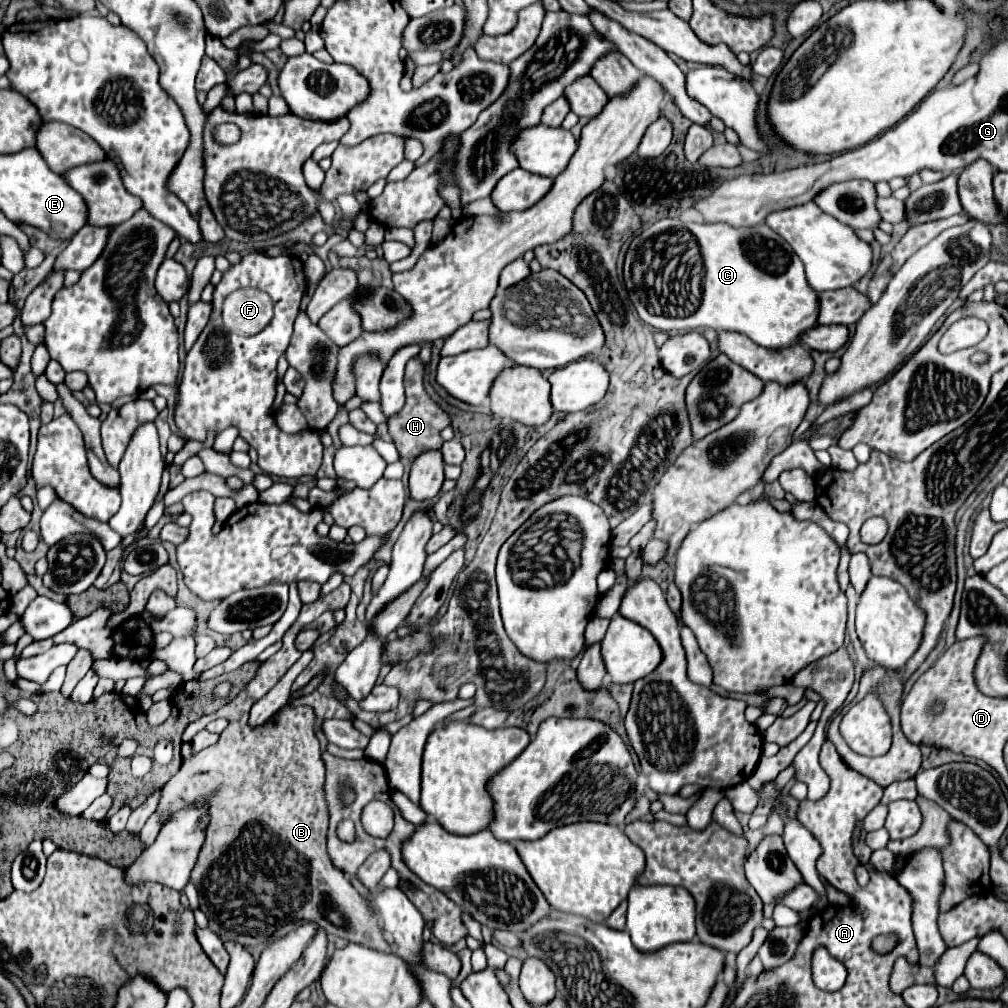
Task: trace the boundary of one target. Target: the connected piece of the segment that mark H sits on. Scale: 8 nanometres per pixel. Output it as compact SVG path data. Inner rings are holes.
M416 358L416 360L410 360L410 364L406 366L406 376L404 376L404 386L406 386L406 404L404 408L390 416L388 420L388 430L390 430L390 436L392 440L396 440L396 448L400 452L402 458L406 460L414 460L418 458L420 454L428 452L428 450L440 450L442 448L442 438L440 438L440 430L446 428L450 424L450 416L446 412L442 412L432 400L430 396L426 394L424 390L424 382L422 382L422 374L424 374L424 366L422 362Z

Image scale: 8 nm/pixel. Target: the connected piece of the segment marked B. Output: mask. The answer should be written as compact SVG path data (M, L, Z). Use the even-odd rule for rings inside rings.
M342 582L330 594L324 594L316 602L302 606L300 616L282 638L284 646L258 668L256 676L238 692L236 698L232 698L228 704L218 708L217 718L228 718L228 726L220 734L220 740L214 746L208 746L202 752L191 755L192 738L217 718L210 716L211 714L204 715L187 726L182 735L182 741L186 742L186 764L182 764L182 768L162 788L162 800L158 810L168 810L170 816L176 812L176 808L182 808L182 804L190 804L190 800L202 800L202 796L206 796L210 788L220 790L218 800L214 800L214 808L210 814L206 844L202 846L190 882L196 884L200 892L200 910L206 914L210 930L216 932L222 940L238 940L238 944L244 946L260 946L260 944L268 944L274 932L284 924L314 920L328 934L334 934L354 944L374 948L378 952L392 952L376 910L370 908L370 902L358 894L358 890L350 884L346 876L342 876L342 872L330 868L330 858L326 856L328 812L326 812L326 800L322 796L324 768L320 758L322 752L314 734L314 722L316 722L314 710L308 706L298 706L298 708L286 706L280 710L280 714L272 724L262 724L258 728L248 726L248 712L252 704L258 698L262 698L270 690L270 686L302 656L302 652L296 650L294 646L298 632L304 626L312 624L322 612L346 608L348 600L350 600L350 586Z

